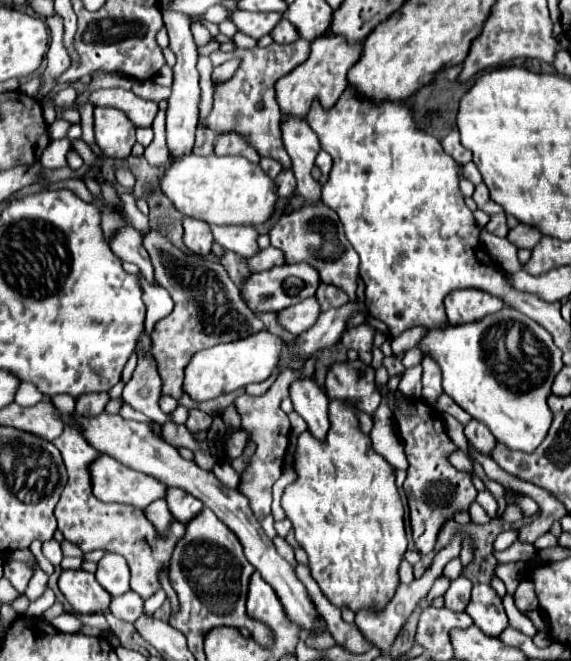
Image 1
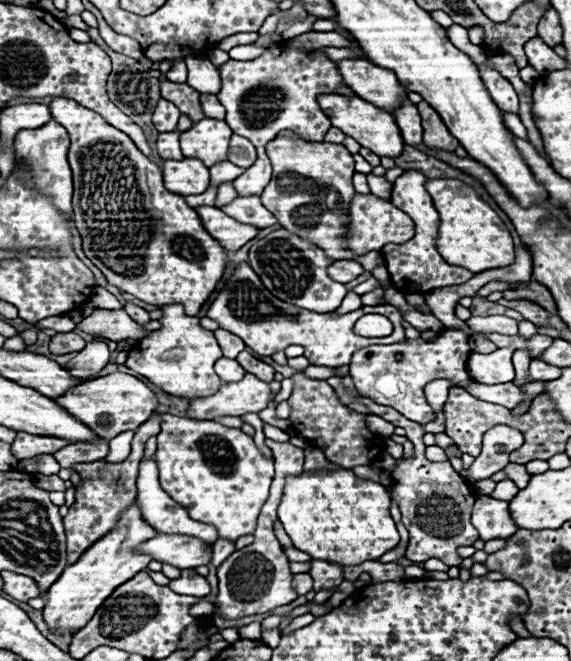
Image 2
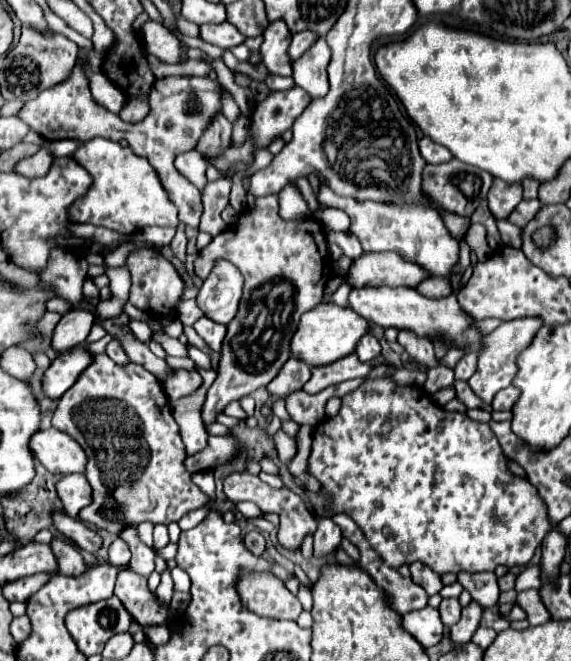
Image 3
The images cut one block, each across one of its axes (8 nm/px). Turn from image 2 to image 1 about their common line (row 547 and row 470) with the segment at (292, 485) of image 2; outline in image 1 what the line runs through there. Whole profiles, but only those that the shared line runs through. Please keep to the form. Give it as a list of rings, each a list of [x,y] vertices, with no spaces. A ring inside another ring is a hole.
[[[330,400],[330,434],[326,434],[326,442],[318,442],[318,438],[314,438],[308,430],[302,432],[296,440],[296,458],[294,458],[294,472],[296,472],[296,480],[284,490],[284,496],[282,496],[282,508],[286,512],[286,516],[290,518],[290,522],[294,524],[294,534],[296,534],[296,540],[298,544],[306,550],[308,554],[308,562],[310,562],[310,572],[312,572],[312,578],[318,582],[318,586],[322,588],[324,596],[334,604],[334,606],[350,606],[354,612],[360,610],[360,608],[368,608],[368,606],[384,606],[396,586],[398,586],[398,564],[406,552],[406,530],[404,530],[404,506],[402,506],[402,500],[400,500],[400,494],[398,494],[398,488],[394,484],[396,480],[396,468],[392,464],[388,464],[380,454],[374,452],[372,448],[372,442],[370,442],[370,436],[364,434],[360,430],[360,424],[358,424],[358,414],[356,414],[356,402],[352,400],[354,404],[354,410],[348,408],[348,400]]]

